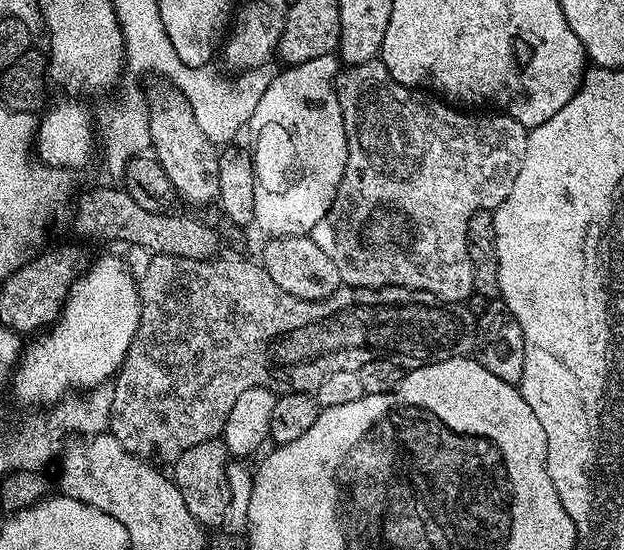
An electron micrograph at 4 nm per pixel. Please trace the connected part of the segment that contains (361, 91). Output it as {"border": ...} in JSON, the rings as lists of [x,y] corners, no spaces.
{"border":[[[379,57],[370,59],[368,63],[348,66],[338,76],[337,90],[347,138],[345,173],[329,213],[325,213],[321,221],[317,221],[317,225],[311,231],[311,239],[317,241],[321,250],[333,260],[333,265],[337,265],[340,280],[348,287],[408,287],[410,291],[433,295],[436,299],[443,300],[444,303],[466,304],[470,295],[475,293],[473,285],[475,265],[471,261],[471,254],[467,248],[467,222],[479,211],[494,212],[495,208],[500,207],[505,201],[505,197],[513,193],[513,181],[517,181],[517,173],[521,173],[521,165],[525,165],[528,128],[522,127],[516,119],[509,117],[506,113],[479,115],[474,119],[473,116],[466,115],[463,111],[454,111],[451,108],[454,106],[445,105],[442,98],[432,97],[422,90],[412,90],[410,87],[393,81],[393,77],[385,69],[382,58]]]}

